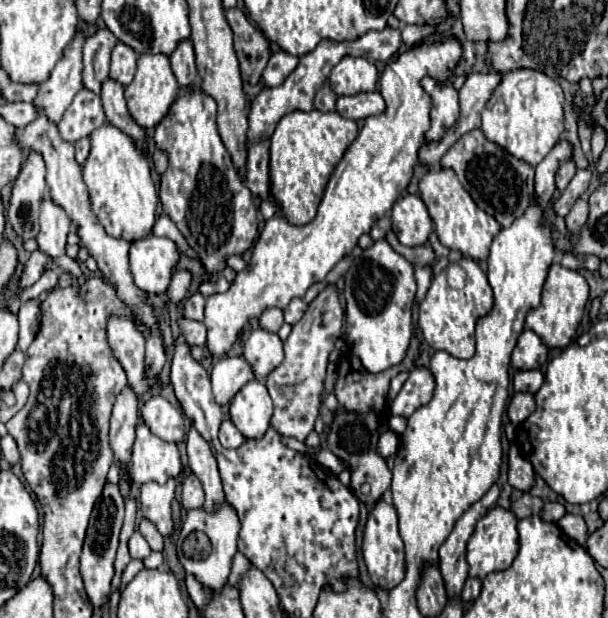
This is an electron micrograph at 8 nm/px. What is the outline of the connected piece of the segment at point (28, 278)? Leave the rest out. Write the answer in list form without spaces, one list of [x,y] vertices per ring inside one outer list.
[[[34,251],[30,255],[30,259],[26,261],[26,265],[24,265],[24,271],[22,271],[20,279],[18,279],[18,287],[22,291],[28,289],[28,287],[32,287],[46,269],[52,269],[52,261],[48,261],[48,257],[44,257],[44,253]]]

